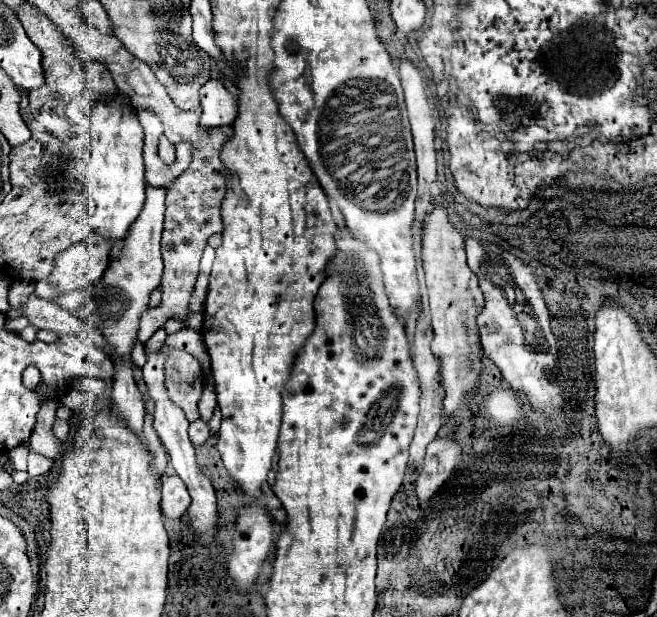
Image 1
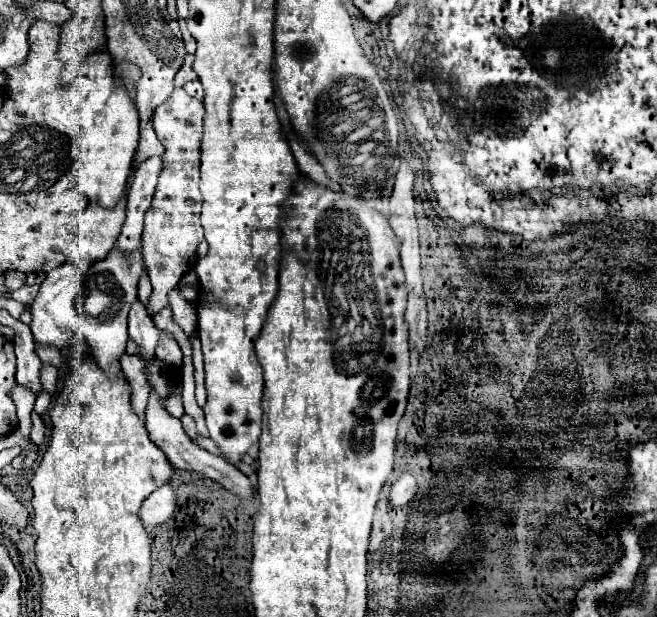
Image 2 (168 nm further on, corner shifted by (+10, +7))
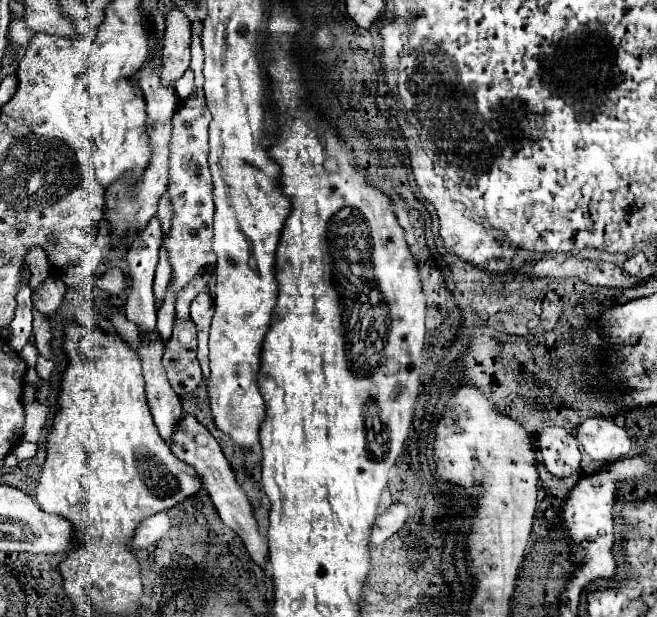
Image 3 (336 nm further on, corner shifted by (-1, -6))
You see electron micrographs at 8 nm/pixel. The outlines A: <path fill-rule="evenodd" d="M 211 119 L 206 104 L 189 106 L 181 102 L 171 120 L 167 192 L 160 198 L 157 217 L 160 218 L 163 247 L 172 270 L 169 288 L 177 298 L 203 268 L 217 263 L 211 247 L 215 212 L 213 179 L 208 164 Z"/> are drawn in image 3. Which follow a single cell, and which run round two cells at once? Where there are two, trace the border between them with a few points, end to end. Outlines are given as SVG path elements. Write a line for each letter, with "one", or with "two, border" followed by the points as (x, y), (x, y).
A: two, border (167, 191), (172, 216), (165, 235)

